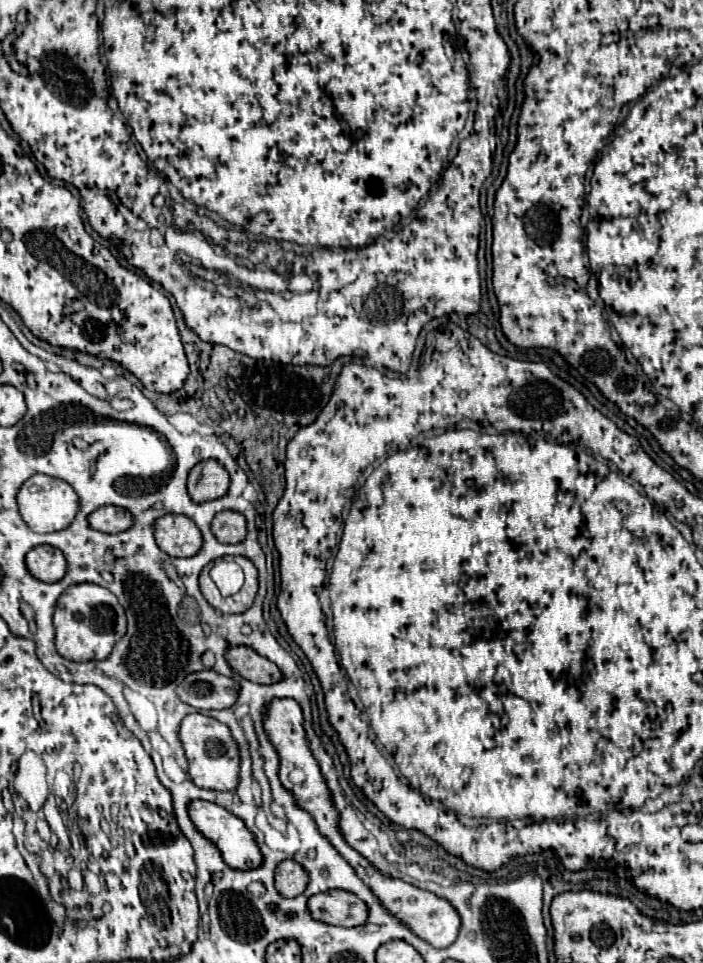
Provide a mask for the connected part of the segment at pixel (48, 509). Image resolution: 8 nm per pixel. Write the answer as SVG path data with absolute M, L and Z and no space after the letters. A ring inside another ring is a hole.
M35 474L27 478L17 492L17 504L19 504L21 518L33 532L57 532L67 528L73 522L73 516L77 514L79 508L75 490L65 480L47 474Z

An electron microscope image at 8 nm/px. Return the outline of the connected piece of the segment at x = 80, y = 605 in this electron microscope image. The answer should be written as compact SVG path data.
M89 582L73 584L59 596L53 614L53 626L57 652L73 662L105 660L127 630L125 610L119 600L107 588Z

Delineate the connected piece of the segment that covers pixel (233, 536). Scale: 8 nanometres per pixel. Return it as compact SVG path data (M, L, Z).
M223 510L219 512L213 522L211 522L211 530L215 534L215 538L223 544L237 544L245 538L247 526L245 526L245 518L239 512L233 510Z

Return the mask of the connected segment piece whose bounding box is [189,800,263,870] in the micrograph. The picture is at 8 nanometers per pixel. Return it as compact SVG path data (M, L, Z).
M193 800L189 802L189 818L195 824L195 828L207 838L211 840L217 850L221 852L223 862L229 868L235 870L253 870L263 862L263 856L255 844L253 834L247 830L247 826L243 824L243 820L239 820L237 816L233 816L231 812L227 812L225 808L213 804L213 802L205 802L205 800Z

